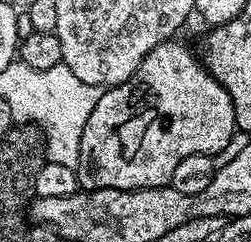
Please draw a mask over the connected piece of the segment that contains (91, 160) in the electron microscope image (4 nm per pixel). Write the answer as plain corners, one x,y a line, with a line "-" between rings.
179,40
162,42
136,68
136,72
119,86
103,89
88,124
84,124
84,136
80,140
80,164
78,184
83,191
99,188
119,190
151,190
168,186
172,172
176,172
180,160
193,154
218,156
235,141
234,109
228,92
202,65
194,54

